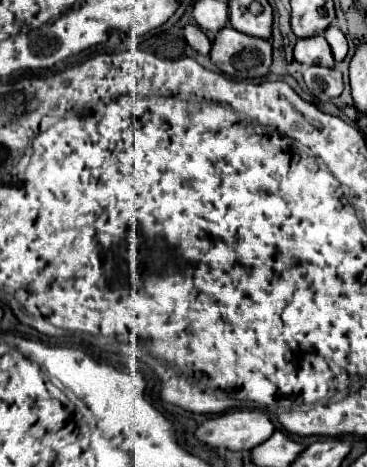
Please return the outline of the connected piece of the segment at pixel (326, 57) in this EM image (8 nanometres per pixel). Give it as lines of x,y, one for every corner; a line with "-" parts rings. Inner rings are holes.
315,35
309,39
297,39
295,45
295,61
305,65
323,65
335,67
335,59
331,55
331,47
323,35

